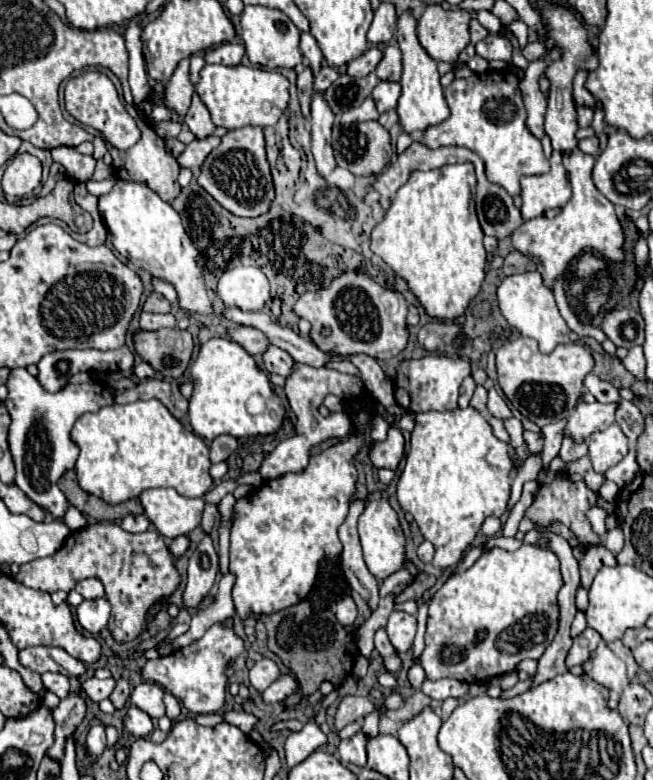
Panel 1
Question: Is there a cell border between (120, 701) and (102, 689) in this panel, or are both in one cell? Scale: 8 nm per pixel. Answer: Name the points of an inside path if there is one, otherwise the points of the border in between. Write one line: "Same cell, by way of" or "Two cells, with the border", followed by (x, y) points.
Two cells, with the border (109, 700), (112, 691), (115, 689), (116, 677)

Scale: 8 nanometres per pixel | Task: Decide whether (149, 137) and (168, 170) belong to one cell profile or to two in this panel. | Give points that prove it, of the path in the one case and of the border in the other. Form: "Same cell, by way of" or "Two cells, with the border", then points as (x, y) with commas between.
Same cell, by way of (161, 168)

